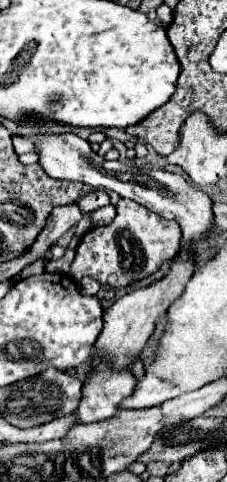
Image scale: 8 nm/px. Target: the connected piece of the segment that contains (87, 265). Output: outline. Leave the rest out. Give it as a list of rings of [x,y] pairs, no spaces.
[[[120,200],[116,204],[116,212],[118,214],[110,224],[94,226],[82,236],[70,268],[70,276],[76,282],[80,282],[84,276],[90,276],[104,288],[120,290],[154,274],[164,262],[178,254],[182,236],[180,226],[174,220],[166,220],[130,200]]]

